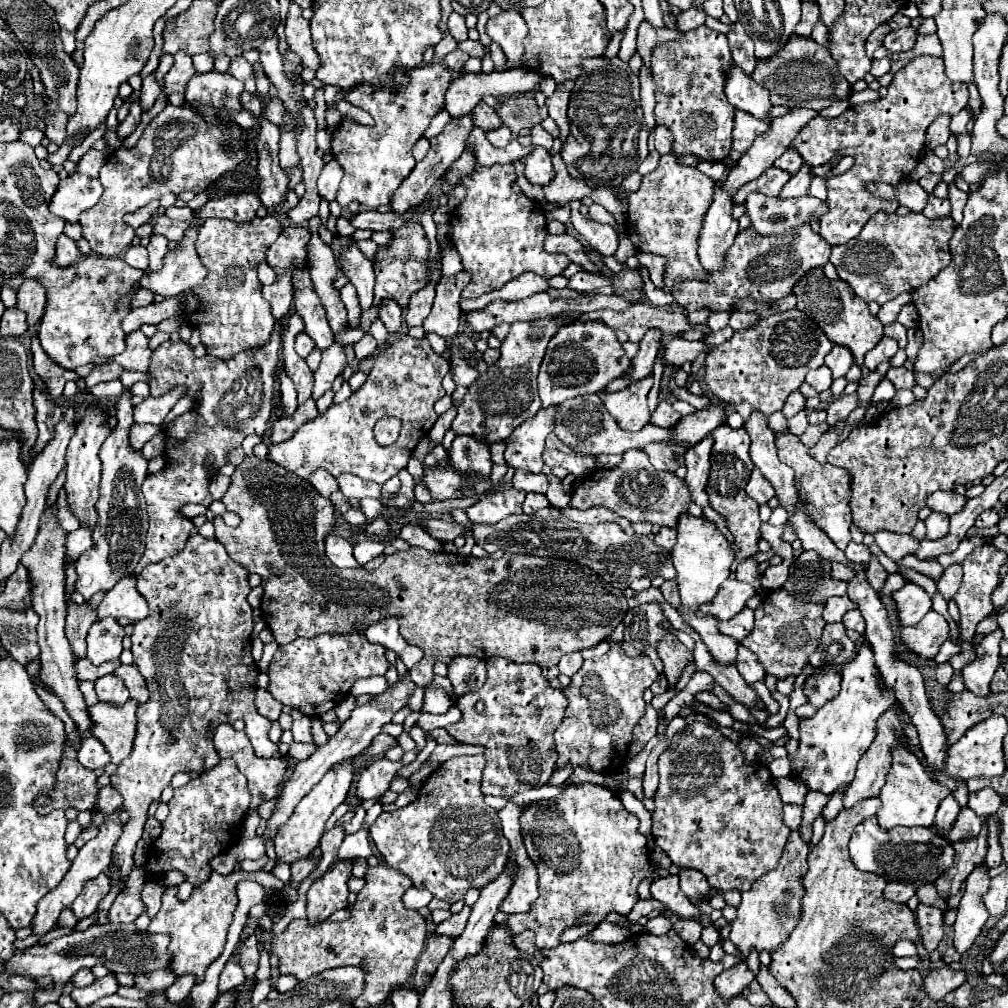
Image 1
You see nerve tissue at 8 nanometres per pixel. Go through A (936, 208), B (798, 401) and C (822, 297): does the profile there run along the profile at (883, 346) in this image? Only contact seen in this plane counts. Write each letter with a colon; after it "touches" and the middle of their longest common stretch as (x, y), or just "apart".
A: apart
B: apart
C: touches (867, 352)

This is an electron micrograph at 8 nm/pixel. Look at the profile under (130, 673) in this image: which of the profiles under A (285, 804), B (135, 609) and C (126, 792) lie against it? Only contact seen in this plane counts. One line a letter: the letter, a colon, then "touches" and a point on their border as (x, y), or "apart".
A: apart
B: apart
C: touches (145, 683)

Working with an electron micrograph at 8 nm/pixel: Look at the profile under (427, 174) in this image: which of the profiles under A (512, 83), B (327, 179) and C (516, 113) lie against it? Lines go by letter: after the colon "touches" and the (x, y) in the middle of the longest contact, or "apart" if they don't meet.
A: touches (462, 115)
B: apart
C: apart

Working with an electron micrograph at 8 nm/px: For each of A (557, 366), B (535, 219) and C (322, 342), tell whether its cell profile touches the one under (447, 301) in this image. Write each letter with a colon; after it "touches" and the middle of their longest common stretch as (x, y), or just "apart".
A: apart
B: touches (467, 284)
C: apart

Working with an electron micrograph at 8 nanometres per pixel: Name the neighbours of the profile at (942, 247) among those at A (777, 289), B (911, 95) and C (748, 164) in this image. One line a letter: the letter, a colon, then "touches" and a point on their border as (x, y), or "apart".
A: touches (830, 253)
B: touches (863, 226)
C: apart

